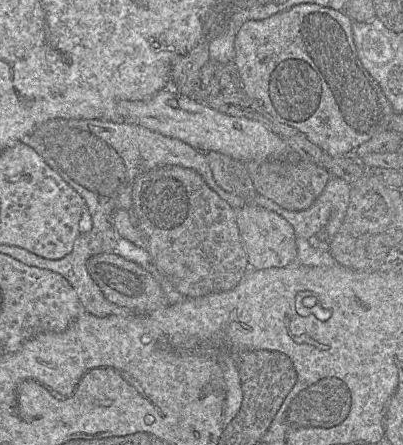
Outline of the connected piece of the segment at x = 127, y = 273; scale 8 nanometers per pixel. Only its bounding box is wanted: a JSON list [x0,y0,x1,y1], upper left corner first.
[86,253,168,315]

